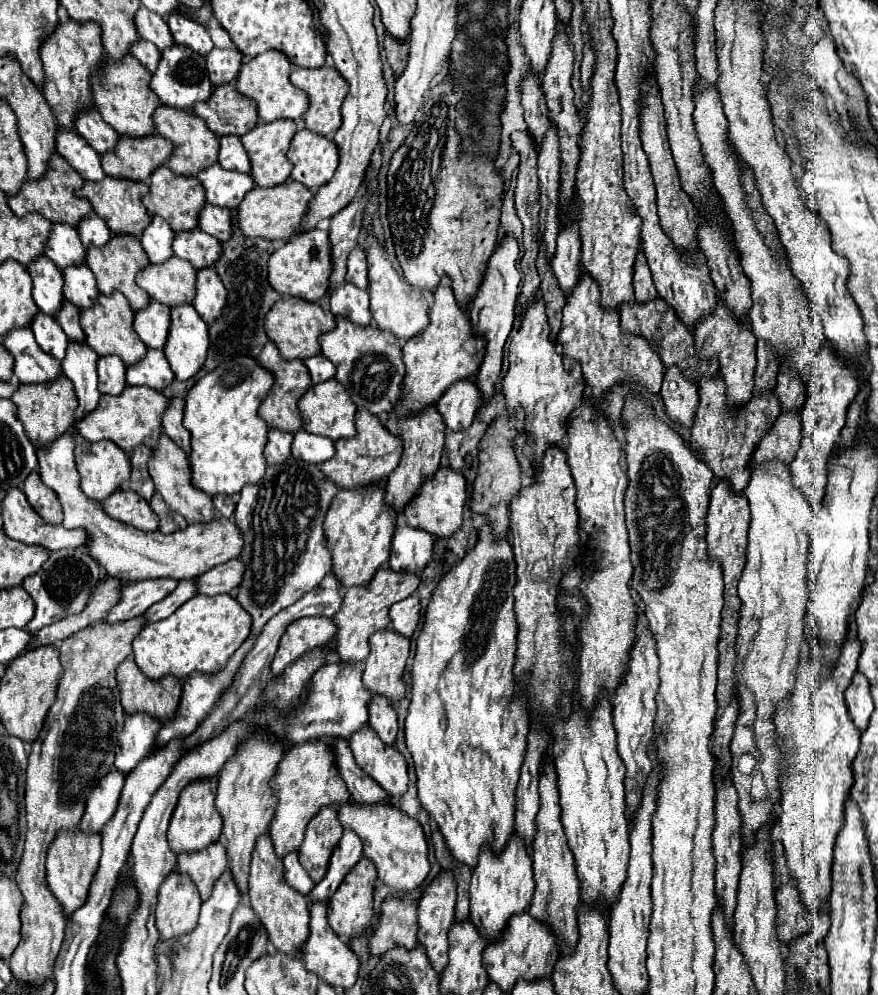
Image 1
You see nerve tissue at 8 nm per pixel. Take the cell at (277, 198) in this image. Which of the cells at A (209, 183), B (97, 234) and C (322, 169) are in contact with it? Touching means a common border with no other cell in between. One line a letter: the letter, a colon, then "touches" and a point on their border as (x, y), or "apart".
A: touches (244, 197)
B: apart
C: touches (302, 184)

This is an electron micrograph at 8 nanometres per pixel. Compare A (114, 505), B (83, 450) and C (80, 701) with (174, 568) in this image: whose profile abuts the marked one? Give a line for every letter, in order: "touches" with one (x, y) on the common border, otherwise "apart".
A: touches (123, 521)
B: touches (79, 476)
C: touches (154, 577)

